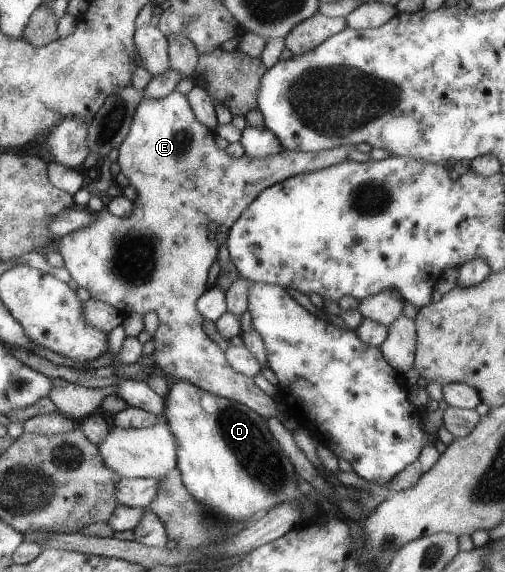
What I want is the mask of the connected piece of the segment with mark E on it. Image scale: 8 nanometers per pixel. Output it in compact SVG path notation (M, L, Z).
M174 90L170 92L170 94L159 99L146 99L142 96L141 101L135 108L133 120L129 126L129 132L126 138L121 142L120 146L118 146L119 153L117 155L117 163L119 164L120 172L126 177L127 184L136 191L137 204L133 205L131 213L124 218L118 218L106 212L102 214L100 219L95 217L86 228L62 235L54 244L55 250L62 256L64 261L63 267L68 270L72 280L76 282L78 287L87 290L91 298L95 301L100 301L104 304L113 306L120 314L122 314L122 316L124 316L124 318L129 314L134 314L134 312L137 312L141 316L146 314L146 312L155 312L158 318L158 326L152 337L154 338L152 362L154 362L154 365L158 368L161 368L161 371L164 372L165 375L171 375L174 380L182 379L186 382L191 382L197 387L201 387L201 389L206 392L230 399L237 403L242 403L244 406L247 406L250 410L253 410L256 414L259 414L264 418L276 416L277 409L275 408L272 399L260 390L260 388L256 387L254 382L251 381L251 378L245 377L243 374L235 371L229 363L226 362L225 353L221 347L205 333L204 326L206 317L202 316L201 312L198 312L196 304L198 297L202 296L202 292L206 290L206 280L208 280L206 274L208 274L208 266L210 266L210 262L216 258L216 242L206 238L206 224L208 224L208 222L214 222L214 224L216 224L216 230L228 230L229 226L241 216L242 210L248 208L250 202L256 200L258 194L264 192L270 185L285 181L287 178L296 176L297 174L307 173L315 171L316 169L338 164L345 160L350 148L347 146L334 147L333 149L323 150L320 153L303 153L300 151L289 151L284 149L283 151L264 158L254 158L244 154L238 158L232 158L232 156L226 154L224 149L220 150L218 146L202 146L202 138L204 138L206 134L208 134L208 128L200 124L200 122L196 122L194 114L192 114L192 110L190 110L190 106L188 106L188 102L186 102L186 98L184 98L178 91Z

